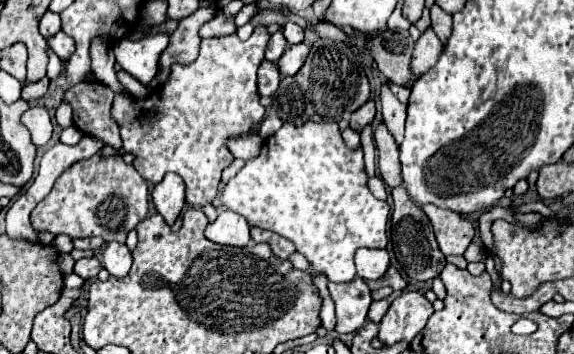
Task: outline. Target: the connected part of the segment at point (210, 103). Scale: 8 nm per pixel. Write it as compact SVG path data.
M258 25L248 41L240 41L238 35L202 39L196 61L188 65L174 63L168 81L156 89L148 99L136 99L130 93L116 93L112 103L112 119L118 123L124 149L132 153L134 167L150 183L158 185L166 171L178 173L186 183L186 201L192 207L204 207L218 197L220 173L234 161L228 149L228 139L248 135L250 129L264 119L264 107L256 89L258 67L264 61L264 49L270 41L266 25Z

